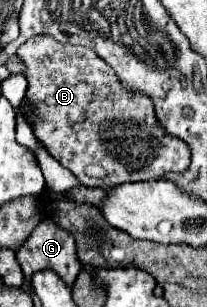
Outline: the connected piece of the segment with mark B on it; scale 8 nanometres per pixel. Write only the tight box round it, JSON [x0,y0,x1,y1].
[17,35,191,191]

